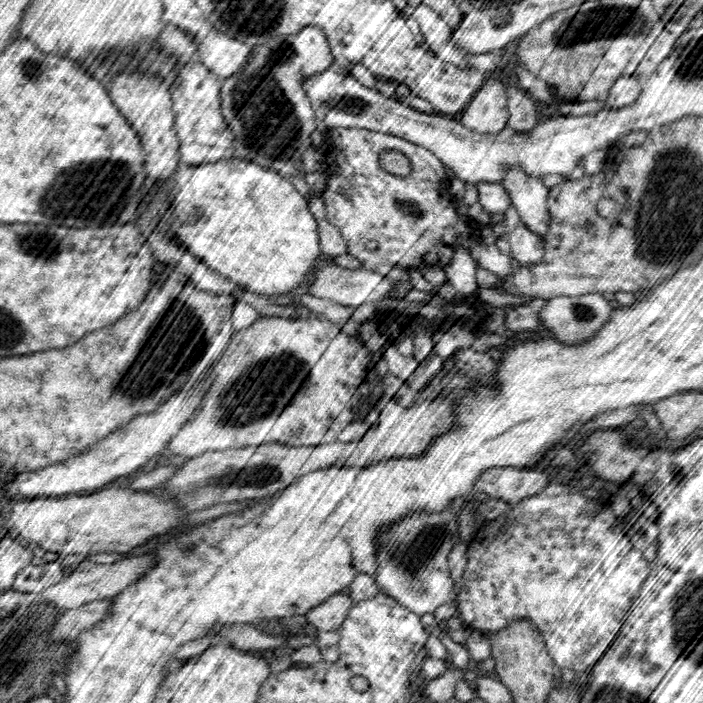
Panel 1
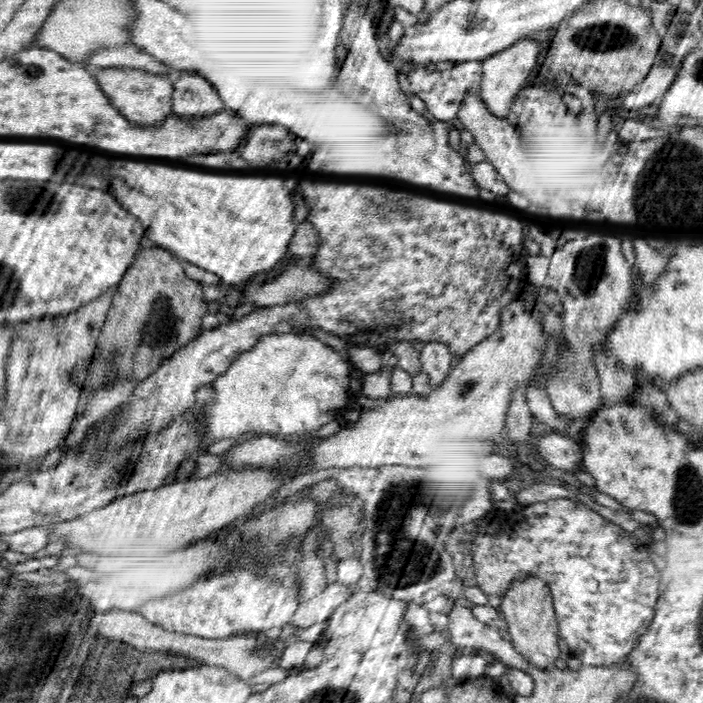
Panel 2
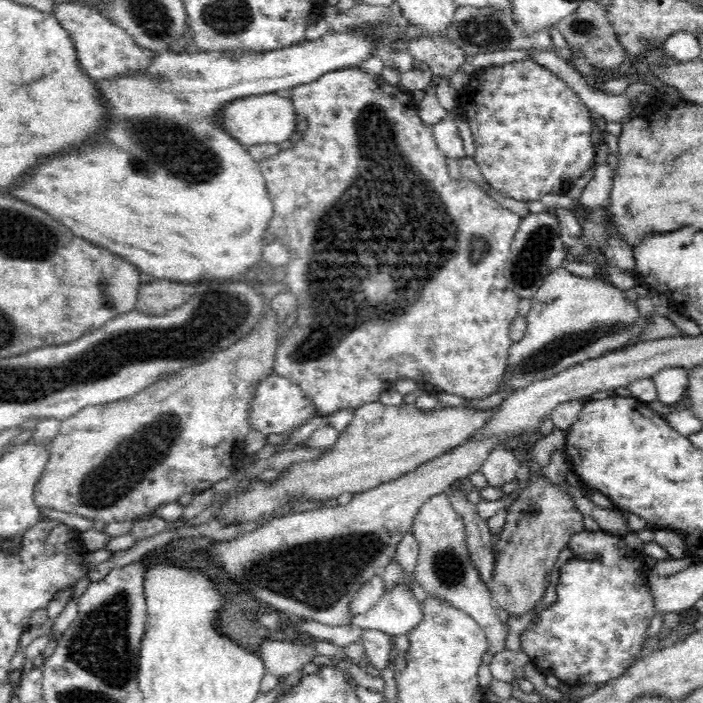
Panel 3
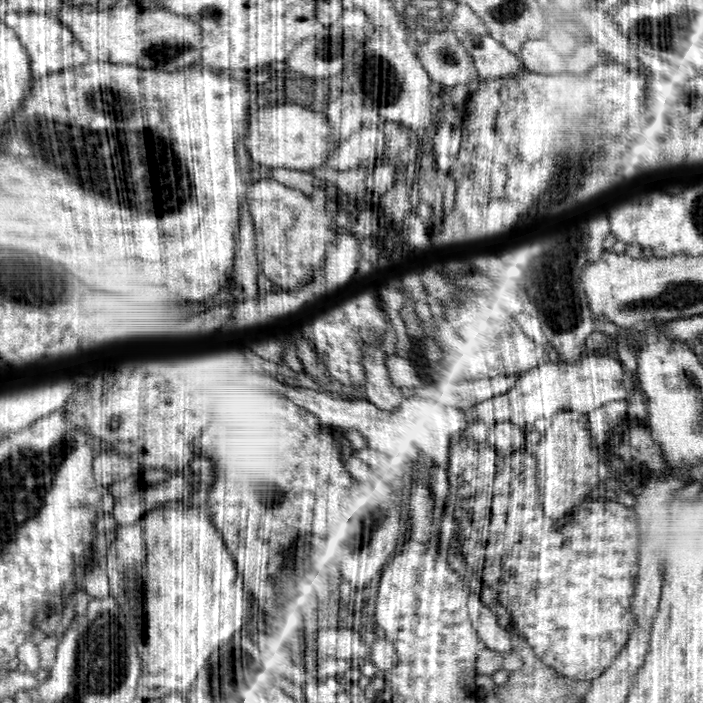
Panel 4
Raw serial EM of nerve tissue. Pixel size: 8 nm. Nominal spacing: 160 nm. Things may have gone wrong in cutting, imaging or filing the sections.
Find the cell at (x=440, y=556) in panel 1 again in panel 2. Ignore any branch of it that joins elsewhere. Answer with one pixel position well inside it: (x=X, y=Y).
(x=403, y=503)

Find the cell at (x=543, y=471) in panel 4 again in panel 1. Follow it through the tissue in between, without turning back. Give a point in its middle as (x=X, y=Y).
(x=521, y=654)

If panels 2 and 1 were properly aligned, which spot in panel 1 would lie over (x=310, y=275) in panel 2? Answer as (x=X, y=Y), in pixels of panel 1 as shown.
(x=322, y=278)

